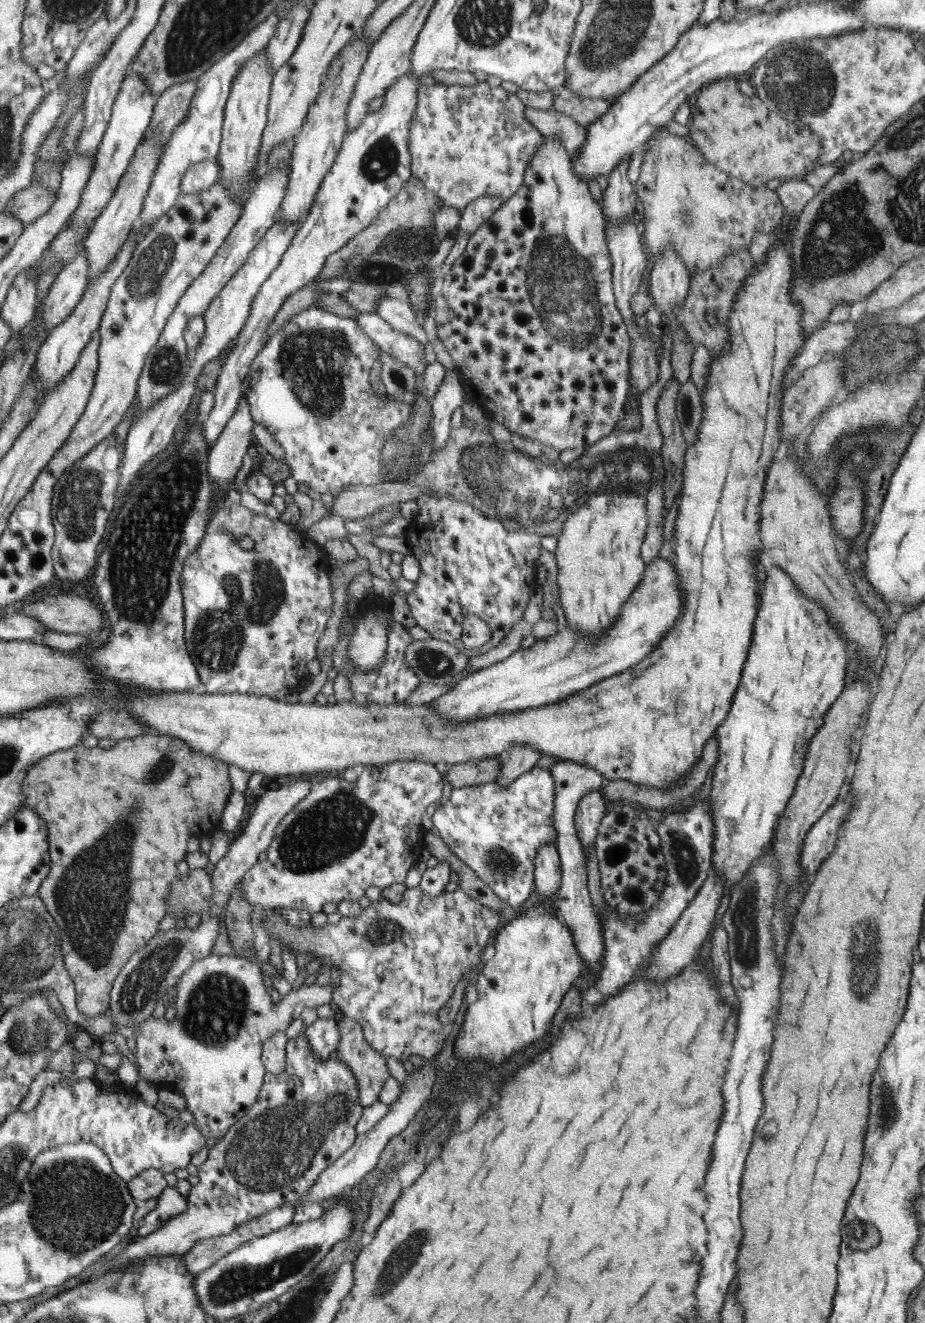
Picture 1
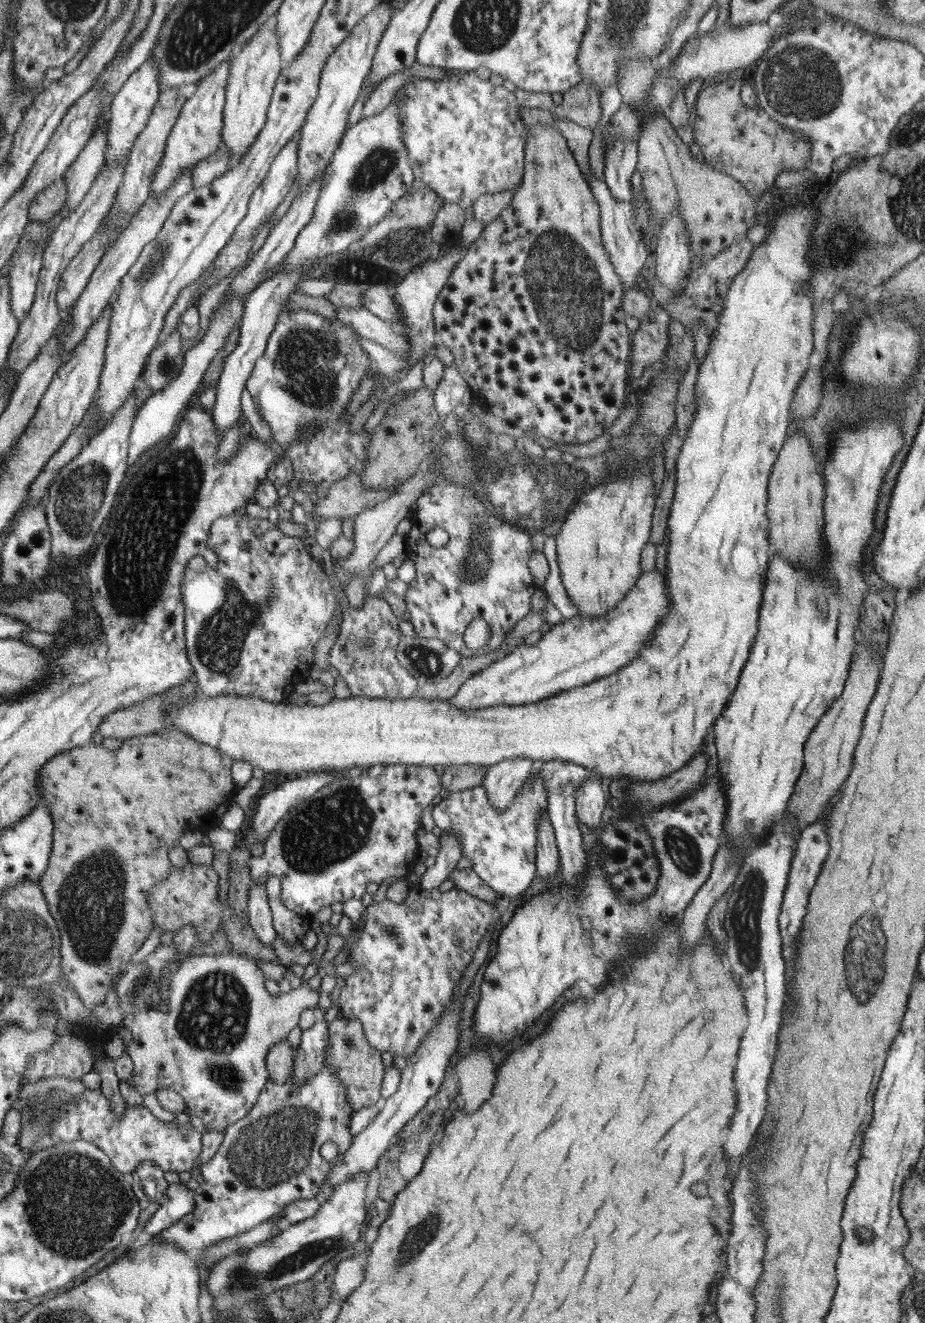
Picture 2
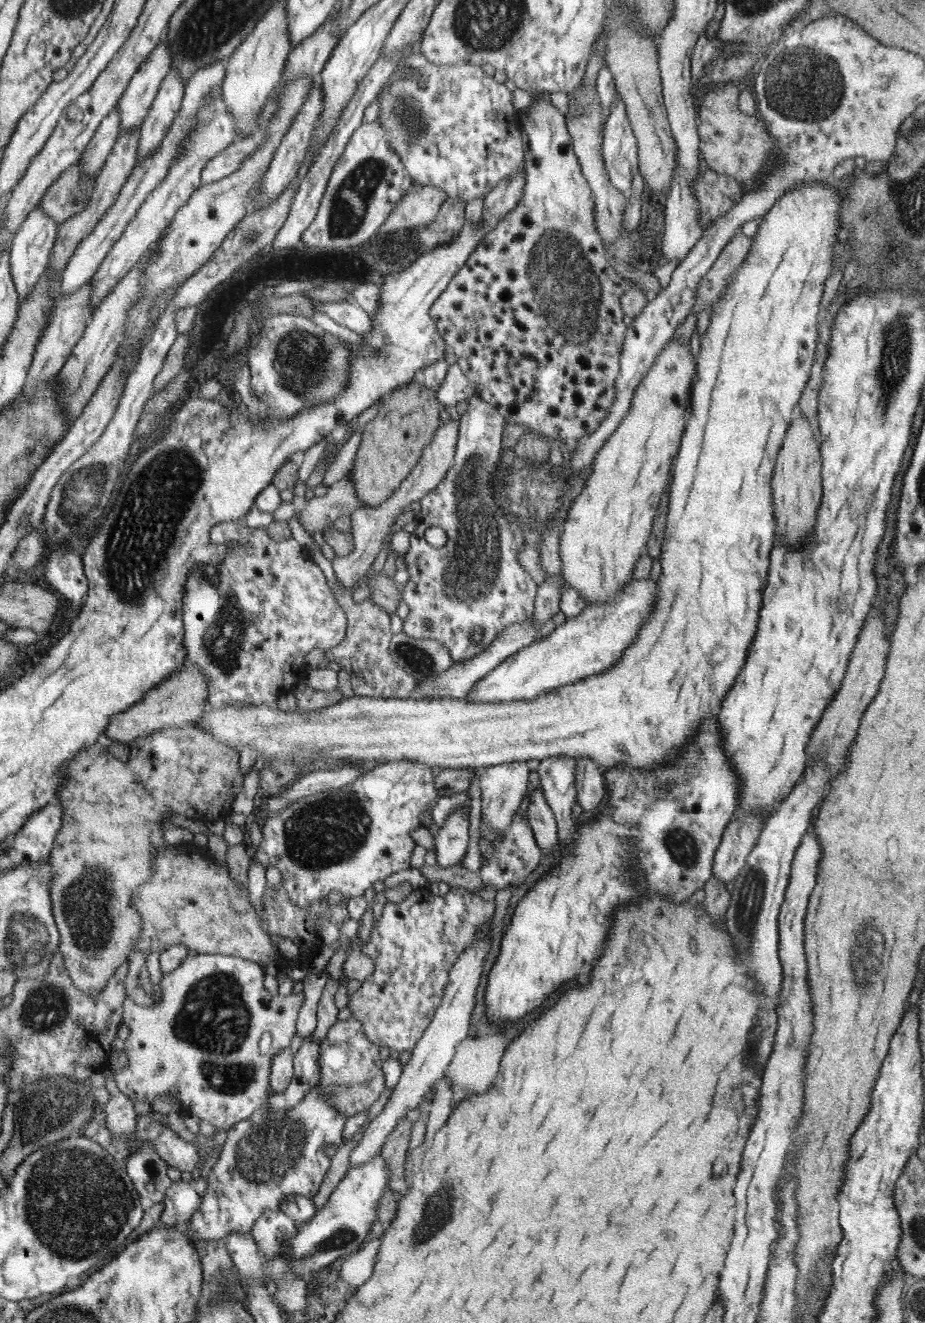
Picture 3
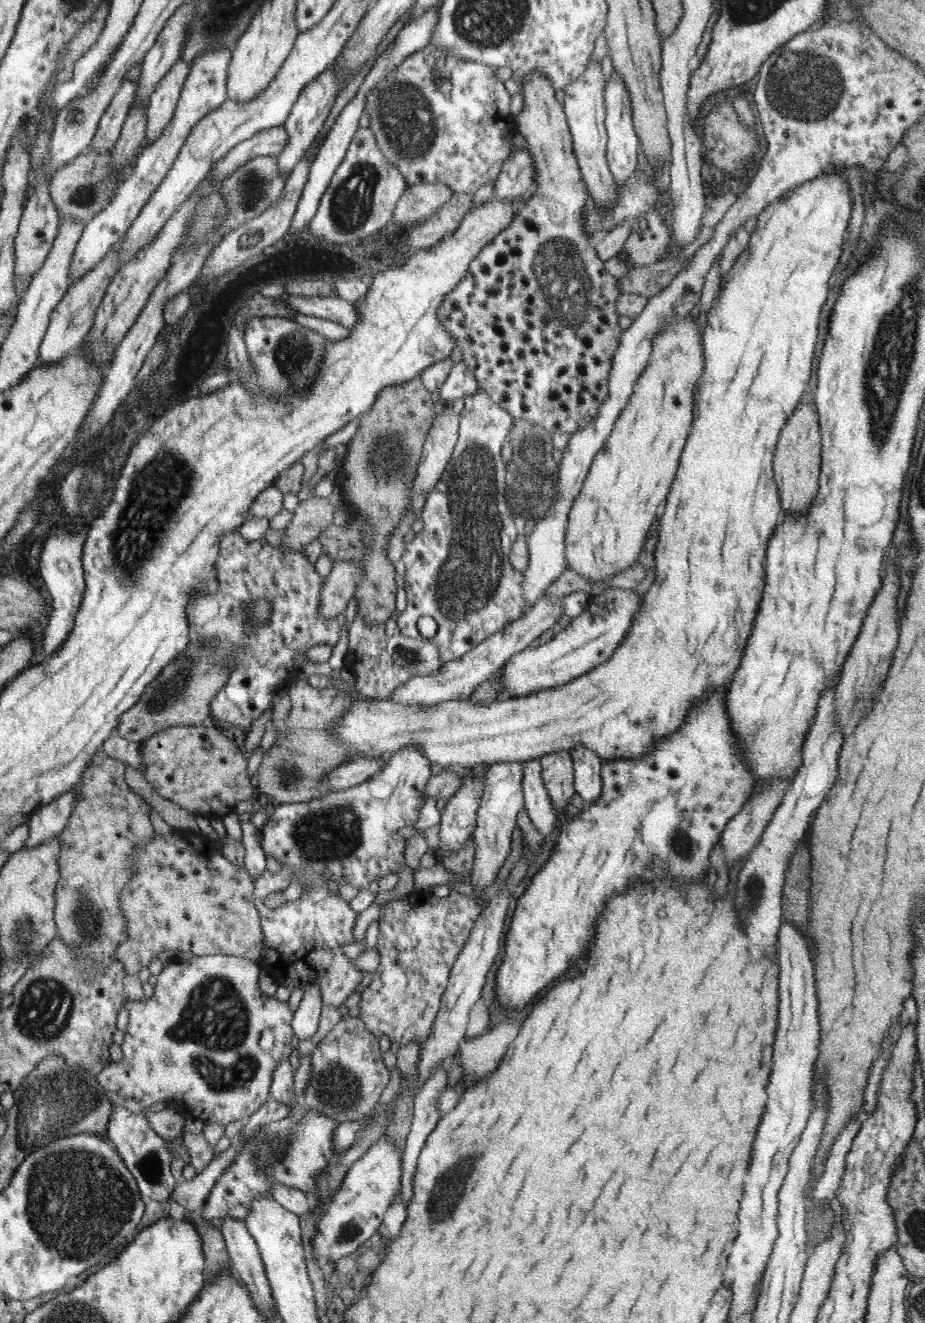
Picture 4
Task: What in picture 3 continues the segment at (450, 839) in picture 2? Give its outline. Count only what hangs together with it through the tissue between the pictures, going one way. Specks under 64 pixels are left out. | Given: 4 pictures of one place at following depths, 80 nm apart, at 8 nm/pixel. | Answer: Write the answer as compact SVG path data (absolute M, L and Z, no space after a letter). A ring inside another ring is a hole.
M469 802L457 807L434 836L434 854L438 868L459 864L467 848Z

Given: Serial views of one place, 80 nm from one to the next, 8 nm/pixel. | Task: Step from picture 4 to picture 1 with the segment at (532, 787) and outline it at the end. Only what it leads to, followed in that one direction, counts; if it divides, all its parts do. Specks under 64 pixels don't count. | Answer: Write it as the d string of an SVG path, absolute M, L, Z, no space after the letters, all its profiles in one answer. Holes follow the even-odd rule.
M553 842L540 846L535 858L535 890L539 896L553 896L560 883L558 852Z

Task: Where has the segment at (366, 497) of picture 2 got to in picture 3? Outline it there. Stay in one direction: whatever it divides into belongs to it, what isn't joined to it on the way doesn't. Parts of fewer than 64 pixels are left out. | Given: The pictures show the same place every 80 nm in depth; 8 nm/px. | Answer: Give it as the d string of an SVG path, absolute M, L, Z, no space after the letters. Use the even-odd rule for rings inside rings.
M348 472L327 487L323 496L307 499L303 508L297 510L301 530L309 533L309 536L323 532L339 516L350 515L356 508L364 506L364 502L356 495L351 473Z

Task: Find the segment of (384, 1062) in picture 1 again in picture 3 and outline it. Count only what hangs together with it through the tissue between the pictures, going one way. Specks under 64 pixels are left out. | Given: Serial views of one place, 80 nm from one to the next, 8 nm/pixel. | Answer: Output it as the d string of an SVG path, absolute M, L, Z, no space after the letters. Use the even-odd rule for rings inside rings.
M349 1018L345 1024L337 1024L333 1028L333 1036L329 1030L329 1040L320 1044L320 1065L317 1087L320 1096L325 1096L329 1102L346 1117L360 1112L369 1112L377 1100L381 1100L381 1092L388 1088L388 1078L385 1077L385 1056L381 1056L381 1046L368 1040L364 1025Z

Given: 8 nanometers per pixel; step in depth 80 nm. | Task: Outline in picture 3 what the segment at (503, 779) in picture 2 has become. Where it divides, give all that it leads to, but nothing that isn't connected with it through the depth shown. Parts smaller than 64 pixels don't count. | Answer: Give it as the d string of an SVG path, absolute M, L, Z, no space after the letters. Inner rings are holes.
M517 760L496 764L495 766L485 768L483 774L478 778L481 823L490 828L490 836L493 836L493 839L500 839L502 830L507 828L507 825L511 822L513 813L518 810L521 799L525 794L525 788L527 788L527 776L529 776L531 765L529 762Z

